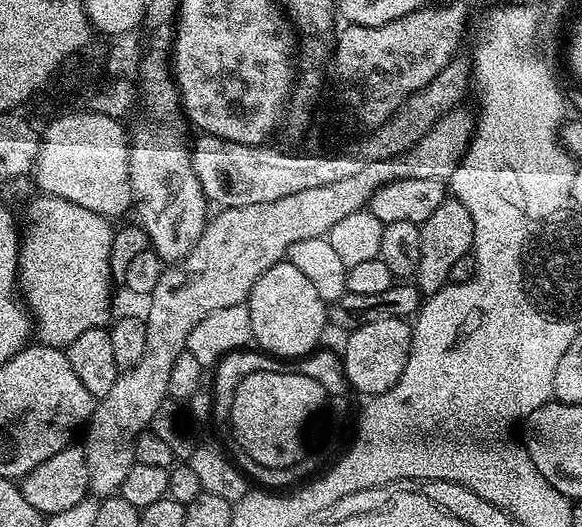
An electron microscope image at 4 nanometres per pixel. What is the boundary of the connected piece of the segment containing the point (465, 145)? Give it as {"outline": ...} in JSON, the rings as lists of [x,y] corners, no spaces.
{"outline":[[[457,107],[452,109],[449,113],[445,113],[441,119],[434,124],[432,129],[427,131],[427,133],[419,139],[416,146],[407,151],[407,153],[396,158],[388,158],[388,160],[368,161],[367,165],[359,171],[358,175],[349,177],[337,183],[330,183],[326,186],[306,189],[306,191],[300,191],[298,194],[286,195],[286,197],[276,199],[276,201],[244,205],[244,207],[224,207],[217,212],[219,213],[218,215],[214,216],[213,214],[207,220],[205,229],[198,237],[198,241],[194,244],[194,247],[188,256],[186,256],[182,262],[177,262],[176,264],[165,268],[160,279],[157,280],[156,287],[154,287],[152,292],[148,294],[150,306],[147,307],[146,313],[144,312],[146,330],[148,331],[148,347],[144,347],[144,359],[140,359],[140,363],[136,363],[136,367],[119,372],[116,383],[112,383],[112,391],[108,391],[108,395],[97,398],[94,406],[94,413],[90,416],[88,428],[85,430],[85,433],[87,432],[86,442],[84,442],[84,448],[86,451],[86,483],[89,492],[94,492],[96,495],[95,498],[101,499],[103,497],[115,496],[115,494],[121,490],[124,478],[128,475],[128,471],[132,471],[132,467],[136,464],[134,460],[134,444],[136,443],[136,439],[141,433],[147,432],[150,420],[152,420],[156,415],[158,408],[167,400],[166,392],[168,391],[168,375],[172,372],[172,363],[176,359],[176,355],[180,355],[187,348],[187,341],[189,336],[192,334],[192,329],[196,327],[201,320],[206,319],[208,315],[212,315],[214,312],[218,312],[221,309],[228,309],[233,305],[243,304],[243,302],[249,298],[251,287],[255,285],[260,275],[263,274],[264,271],[270,269],[274,264],[285,260],[289,245],[300,240],[321,237],[329,234],[329,231],[334,227],[334,225],[336,225],[336,223],[360,210],[363,210],[369,204],[371,198],[374,197],[375,191],[378,190],[380,186],[387,185],[388,182],[398,181],[400,178],[447,180],[451,174],[454,173],[456,167],[462,161],[463,155],[469,149],[470,140],[473,137],[475,128],[476,121],[473,115],[471,117],[471,115],[464,110],[464,107]]]}

